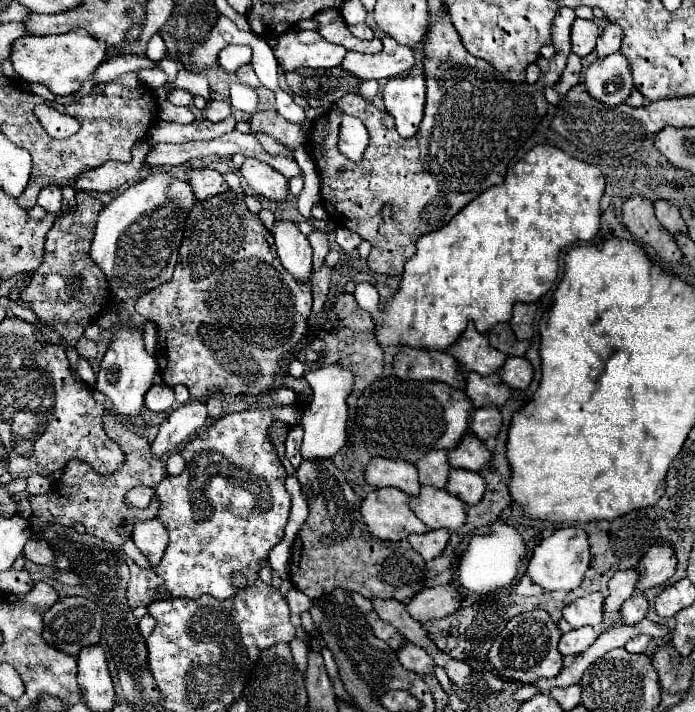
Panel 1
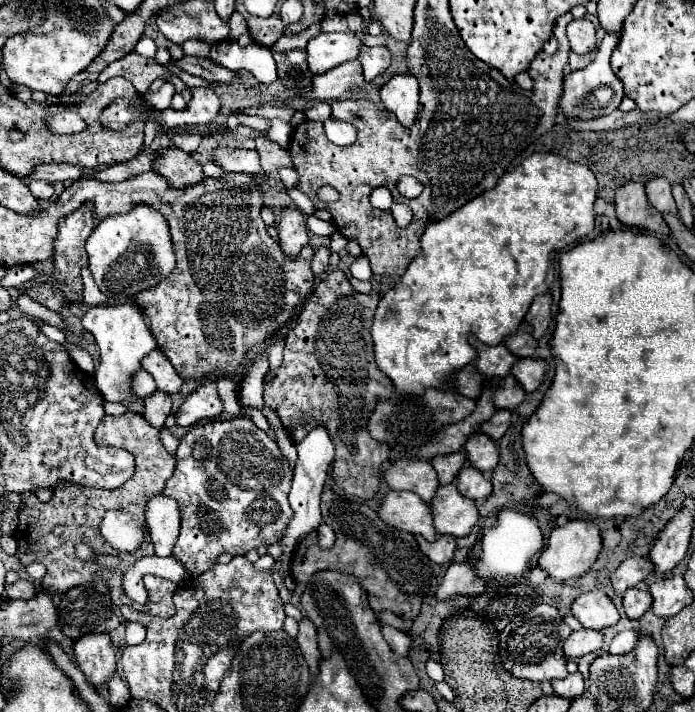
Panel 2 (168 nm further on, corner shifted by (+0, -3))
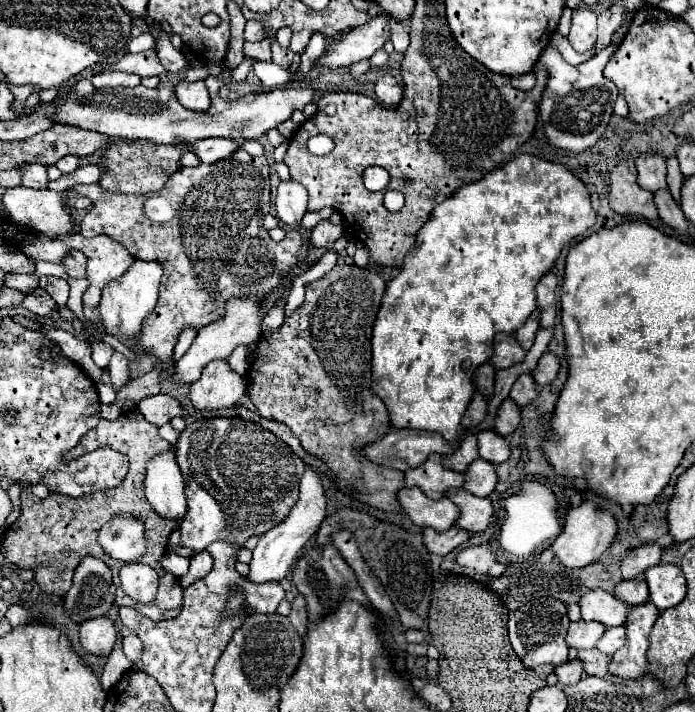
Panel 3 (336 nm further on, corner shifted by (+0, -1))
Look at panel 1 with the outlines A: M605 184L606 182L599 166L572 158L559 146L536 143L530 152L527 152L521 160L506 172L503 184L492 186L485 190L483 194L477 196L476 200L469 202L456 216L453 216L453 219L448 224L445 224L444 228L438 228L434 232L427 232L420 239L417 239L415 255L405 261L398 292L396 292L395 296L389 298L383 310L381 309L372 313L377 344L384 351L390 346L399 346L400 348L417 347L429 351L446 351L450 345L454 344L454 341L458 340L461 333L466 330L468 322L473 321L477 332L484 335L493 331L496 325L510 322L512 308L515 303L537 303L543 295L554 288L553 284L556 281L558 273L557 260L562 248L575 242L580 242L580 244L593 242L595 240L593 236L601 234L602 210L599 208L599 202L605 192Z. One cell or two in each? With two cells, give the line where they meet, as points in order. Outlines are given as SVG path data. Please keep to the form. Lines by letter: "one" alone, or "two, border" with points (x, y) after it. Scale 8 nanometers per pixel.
A: one

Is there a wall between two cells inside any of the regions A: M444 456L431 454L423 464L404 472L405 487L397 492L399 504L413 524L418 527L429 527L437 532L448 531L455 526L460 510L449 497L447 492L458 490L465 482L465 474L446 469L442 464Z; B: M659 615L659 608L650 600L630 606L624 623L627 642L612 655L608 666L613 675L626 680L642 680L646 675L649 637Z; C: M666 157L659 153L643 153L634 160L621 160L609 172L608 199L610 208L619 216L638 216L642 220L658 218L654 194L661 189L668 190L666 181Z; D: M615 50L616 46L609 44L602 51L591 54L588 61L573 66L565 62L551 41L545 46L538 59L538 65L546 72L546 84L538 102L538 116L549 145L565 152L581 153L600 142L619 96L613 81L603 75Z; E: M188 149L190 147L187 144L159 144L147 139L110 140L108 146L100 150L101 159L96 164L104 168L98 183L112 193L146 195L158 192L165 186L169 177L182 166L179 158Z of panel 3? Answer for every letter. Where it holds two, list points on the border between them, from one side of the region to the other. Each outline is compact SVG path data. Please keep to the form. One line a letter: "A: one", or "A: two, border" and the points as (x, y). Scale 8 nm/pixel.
A: two, border (406, 486), (416, 486), (433, 499), (445, 496)
B: one
C: two, border (634, 160), (637, 183), (642, 188), (654, 193)
D: one
E: one

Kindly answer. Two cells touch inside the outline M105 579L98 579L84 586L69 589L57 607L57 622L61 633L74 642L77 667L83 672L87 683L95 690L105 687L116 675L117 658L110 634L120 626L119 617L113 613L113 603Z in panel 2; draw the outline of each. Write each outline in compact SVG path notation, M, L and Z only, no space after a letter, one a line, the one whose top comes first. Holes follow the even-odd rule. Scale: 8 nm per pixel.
M98 579L84 586L69 589L57 607L57 622L61 633L76 642L89 634L111 634L120 626L119 617L113 613L113 603L105 579Z
M89 634L73 644L75 662L95 690L116 675L117 658L110 634Z

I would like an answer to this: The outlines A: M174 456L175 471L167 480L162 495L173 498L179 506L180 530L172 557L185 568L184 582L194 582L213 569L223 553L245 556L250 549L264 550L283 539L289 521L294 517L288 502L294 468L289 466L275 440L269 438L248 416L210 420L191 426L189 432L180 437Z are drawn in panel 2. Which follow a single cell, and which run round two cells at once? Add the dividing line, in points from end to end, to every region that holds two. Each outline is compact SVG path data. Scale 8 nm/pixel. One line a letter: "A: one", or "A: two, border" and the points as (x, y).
A: one

